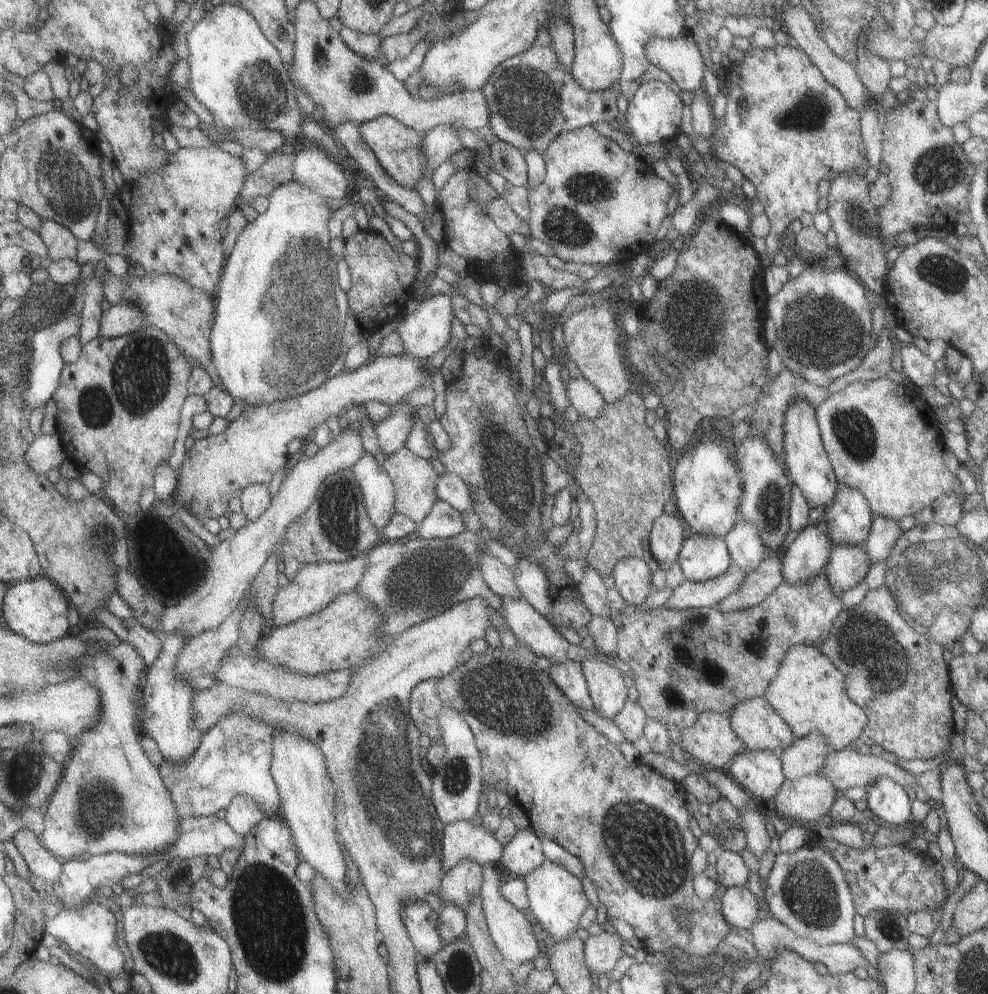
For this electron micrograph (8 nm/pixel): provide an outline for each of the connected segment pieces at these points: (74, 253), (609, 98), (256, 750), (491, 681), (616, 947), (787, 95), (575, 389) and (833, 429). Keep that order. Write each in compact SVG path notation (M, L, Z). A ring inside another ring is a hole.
M44 219L39 232L50 249L49 256L53 261L78 258L80 239L62 223L52 219Z
M540 27L536 40L532 47L525 51L511 56L504 62L497 64L496 70L490 76L489 82L481 88L489 105L489 130L491 137L488 140L488 151L484 151L475 158L473 166L475 171L486 177L487 171L493 168L493 158L491 157L490 141L498 140L513 144L521 151L538 151L542 153L547 146L561 132L571 131L594 122L614 122L617 120L619 112L616 105L618 95L608 87L606 90L587 91L582 88L571 76L571 71L565 67L558 59L551 43L551 36L546 27Z
M235 713L222 719L216 727L207 731L201 747L188 760L178 764L165 761L160 769L171 795L176 801L179 817L189 819L218 814L220 810L227 809L240 795L252 795L261 804L261 807L269 812L270 817L279 816L283 800L277 780L273 775L273 762L275 740L282 731L286 730L268 724L266 721L259 721L254 717Z
M520 643L512 649L502 646L493 648L489 645L483 653L468 655L464 662L462 662L462 665L456 668L454 672L440 678L428 679L421 682L413 690L411 713L421 732L427 734L432 740L425 755L428 764L432 769L440 770L446 758L446 745L443 741L443 732L441 731L442 711L450 707L451 709L456 709L458 712L462 712L464 718L470 723L470 728L481 756L481 773L483 781L487 784L487 786L483 786L483 790L488 788L487 790L489 792L496 790L496 792L502 791L508 794L513 802L522 806L521 808L529 818L530 827L533 828L533 831L537 835L542 834L548 838L550 845L565 848L572 856L577 856L582 861L585 868L585 876L588 877L588 880L594 882L597 893L599 894L599 901L604 904L608 921L611 924L611 919L613 918L620 918L624 922L627 922L632 926L635 935L639 938L648 953L663 952L666 954L673 948L680 948L686 955L709 955L710 953L714 953L717 947L723 946L723 940L732 930L732 927L723 917L721 900L717 896L708 900L702 900L694 892L693 878L695 874L690 866L690 856L696 850L698 840L692 831L690 831L690 826L688 825L690 814L686 807L687 792L685 788L681 783L664 778L664 776L658 774L656 770L642 763L639 759L628 761L620 753L617 743L609 741L595 727L582 719L582 716L576 711L575 704L550 680L547 672L543 672L537 668L535 665L536 658L537 656L529 648L526 648ZM677 909L683 909L689 917L683 927L674 919Z
M603 931L597 936L590 935L585 941L585 963L591 973L607 974L618 964L622 951L620 935Z
M778 44L774 48L767 49L749 47L746 50L746 56L742 58L742 60L732 62L730 67L723 67L723 70L725 73L726 86L729 85L729 89L726 90L726 113L723 117L722 124L715 127L715 131L712 136L710 136L709 145L712 148L711 156L716 160L721 159L728 164L732 164L732 166L735 166L742 172L746 179L750 180L750 182L756 186L757 196L755 201L759 201L764 206L765 214L771 222L770 232L764 240L764 242L766 242L766 254L768 258L761 259L762 266L766 267L772 264L772 258L776 255L777 250L783 249L781 246L781 237L790 223L799 218L799 216L802 216L805 212L809 212L812 215L819 212L817 209L819 200L817 188L820 180L828 179L829 181L833 181L838 175L852 174L854 171L865 173L869 168L860 132L861 114L857 110L849 107L842 93L824 78L824 75L818 70L818 67L802 49L795 49L788 45Z
M582 375L568 379L565 382L565 391L568 402L578 411L580 417L594 420L606 405L603 396Z
M881 378L851 382L841 391L829 394L816 406L815 415L838 484L862 492L869 500L873 518L888 517L900 521L904 516L915 515L929 507L939 496L961 491L956 475L943 461L942 424L934 408L924 398L910 396L902 381Z

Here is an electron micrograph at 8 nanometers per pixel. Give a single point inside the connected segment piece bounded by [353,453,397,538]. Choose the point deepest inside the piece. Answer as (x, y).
(378, 486)

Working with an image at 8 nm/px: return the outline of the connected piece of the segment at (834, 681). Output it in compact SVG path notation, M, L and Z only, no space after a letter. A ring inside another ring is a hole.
M795 644L786 651L778 672L766 687L763 697L788 724L796 738L812 731L820 731L829 750L839 751L850 748L867 723L862 707L847 695L844 678L844 672L818 645Z

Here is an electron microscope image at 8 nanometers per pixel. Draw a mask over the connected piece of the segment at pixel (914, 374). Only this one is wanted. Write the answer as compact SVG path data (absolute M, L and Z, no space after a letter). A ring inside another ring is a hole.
M899 341L898 344L900 345L900 356L902 356L902 374L906 375L912 383L915 383L920 387L937 383L938 374L936 366L934 365L935 362L925 352L922 352L918 347L914 346L914 344L902 346Z

